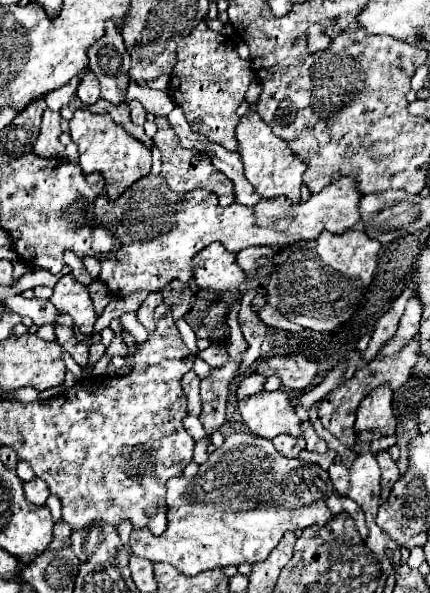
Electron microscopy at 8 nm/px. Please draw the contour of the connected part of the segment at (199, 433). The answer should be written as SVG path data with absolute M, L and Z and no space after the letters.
M188 416L188 418L184 418L184 428L186 428L186 432L188 432L194 440L208 438L208 434L206 434L204 426L200 424L200 420L198 420L196 416Z

